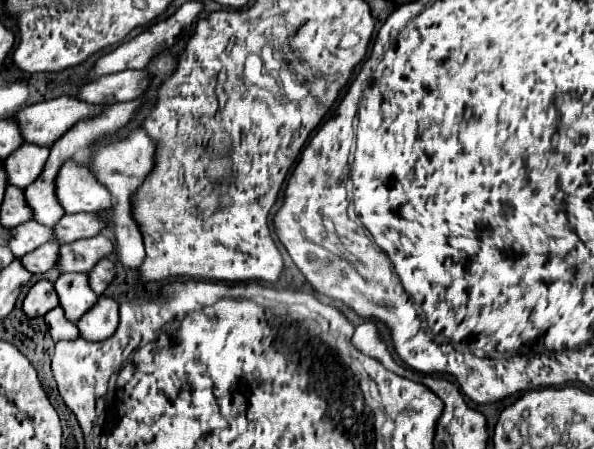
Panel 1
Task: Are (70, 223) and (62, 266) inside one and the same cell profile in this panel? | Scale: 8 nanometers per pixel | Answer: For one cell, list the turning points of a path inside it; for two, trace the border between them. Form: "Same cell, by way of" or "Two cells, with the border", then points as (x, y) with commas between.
Two cells, with the border (60, 245), (67, 245), (71, 242), (76, 242), (85, 238), (92, 238), (95, 237), (97, 234), (107, 232)

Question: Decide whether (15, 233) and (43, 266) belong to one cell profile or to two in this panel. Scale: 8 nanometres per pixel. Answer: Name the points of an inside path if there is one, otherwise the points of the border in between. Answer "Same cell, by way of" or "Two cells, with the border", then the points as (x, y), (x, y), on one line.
Two cells, with the border (19, 259), (21, 256), (36, 250), (39, 246), (55, 241)

